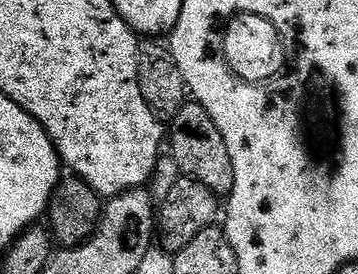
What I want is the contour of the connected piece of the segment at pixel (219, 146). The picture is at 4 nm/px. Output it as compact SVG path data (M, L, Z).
M197 101L187 102L173 116L174 119L174 152L172 158L178 164L183 176L198 179L215 191L219 197L225 196L234 189L234 159L218 123L208 113L208 109Z

